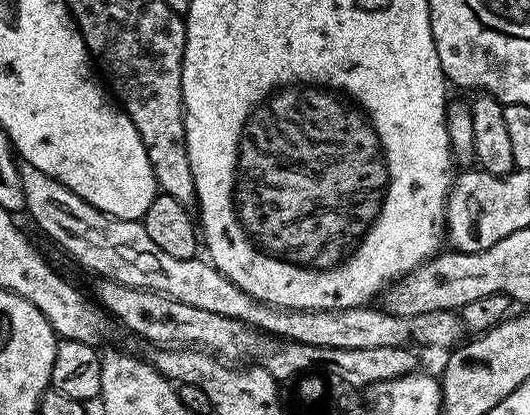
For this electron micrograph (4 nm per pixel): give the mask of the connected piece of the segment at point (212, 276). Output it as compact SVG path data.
M28 162L19 165L22 188L25 193L25 212L36 226L83 267L99 274L106 281L125 284L127 287L157 291L179 303L190 304L207 312L229 319L237 319L258 331L275 334L274 337L314 347L377 348L407 346L415 336L419 344L433 348L452 349L463 336L460 317L449 310L421 313L415 317L397 317L373 306L357 309L282 310L265 305L237 288L214 265L200 257L178 260L168 256L150 239L142 221L125 221L110 218L81 200L71 189Z

